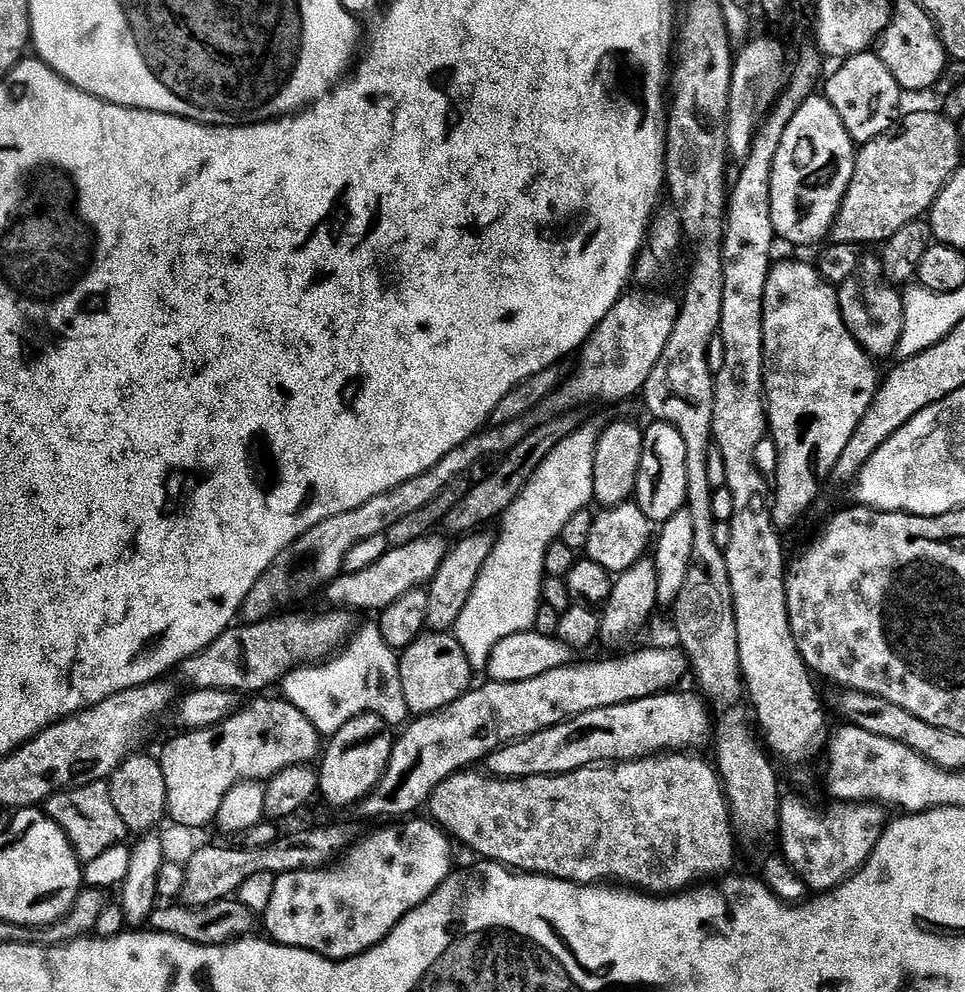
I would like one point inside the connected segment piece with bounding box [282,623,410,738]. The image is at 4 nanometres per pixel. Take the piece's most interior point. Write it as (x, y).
(363, 677)

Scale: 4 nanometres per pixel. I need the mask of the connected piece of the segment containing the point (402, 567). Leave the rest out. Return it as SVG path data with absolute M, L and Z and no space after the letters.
M428 536L425 540L412 540L409 544L400 544L389 547L388 552L380 561L374 562L361 573L346 573L337 576L326 588L328 600L333 609L347 610L353 614L359 612L379 613L390 607L396 600L427 585L442 566L444 556L449 550L447 543L443 544L436 536Z

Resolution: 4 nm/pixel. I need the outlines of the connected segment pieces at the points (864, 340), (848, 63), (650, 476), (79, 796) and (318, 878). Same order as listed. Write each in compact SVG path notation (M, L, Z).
M865 263L858 278L849 278L838 284L837 296L844 321L847 322L852 337L873 358L888 355L891 357L896 347L900 345L904 329L904 297L901 289L891 288L891 286L896 286L885 279L885 272L886 268L883 263Z
M869 50L844 60L838 68L840 69L829 78L828 85L822 92L834 106L834 110L838 110L838 118L842 118L842 126L846 126L850 138L861 145L896 127L902 116L902 89L880 55Z
M658 420L649 425L649 428L643 429L644 449L642 450L642 462L638 466L634 500L648 515L648 519L652 521L653 525L663 526L688 503L686 442L672 424Z
M104 782L67 792L55 792L46 802L46 815L68 835L76 855L84 862L98 858L98 854L110 850L129 835L118 810L114 810L114 802L110 802L108 785Z
M420 818L397 823L400 824L397 828L380 828L361 840L359 837L347 849L343 859L331 866L277 876L274 898L270 898L270 906L263 912L263 919L268 919L276 928L309 928L312 932L320 932L318 951L328 960L335 961L339 956L359 956L368 948L382 943L400 919L434 895L441 882L454 871L453 841L449 833L431 819L416 819Z

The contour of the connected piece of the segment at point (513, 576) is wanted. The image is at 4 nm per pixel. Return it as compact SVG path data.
M581 425L570 433L534 470L530 482L505 510L500 524L500 537L495 537L490 558L483 564L474 590L456 619L452 633L467 650L473 669L488 665L491 648L510 634L531 631L536 624L544 596L545 560L549 546L559 541L566 522L594 500L594 454L598 430Z

